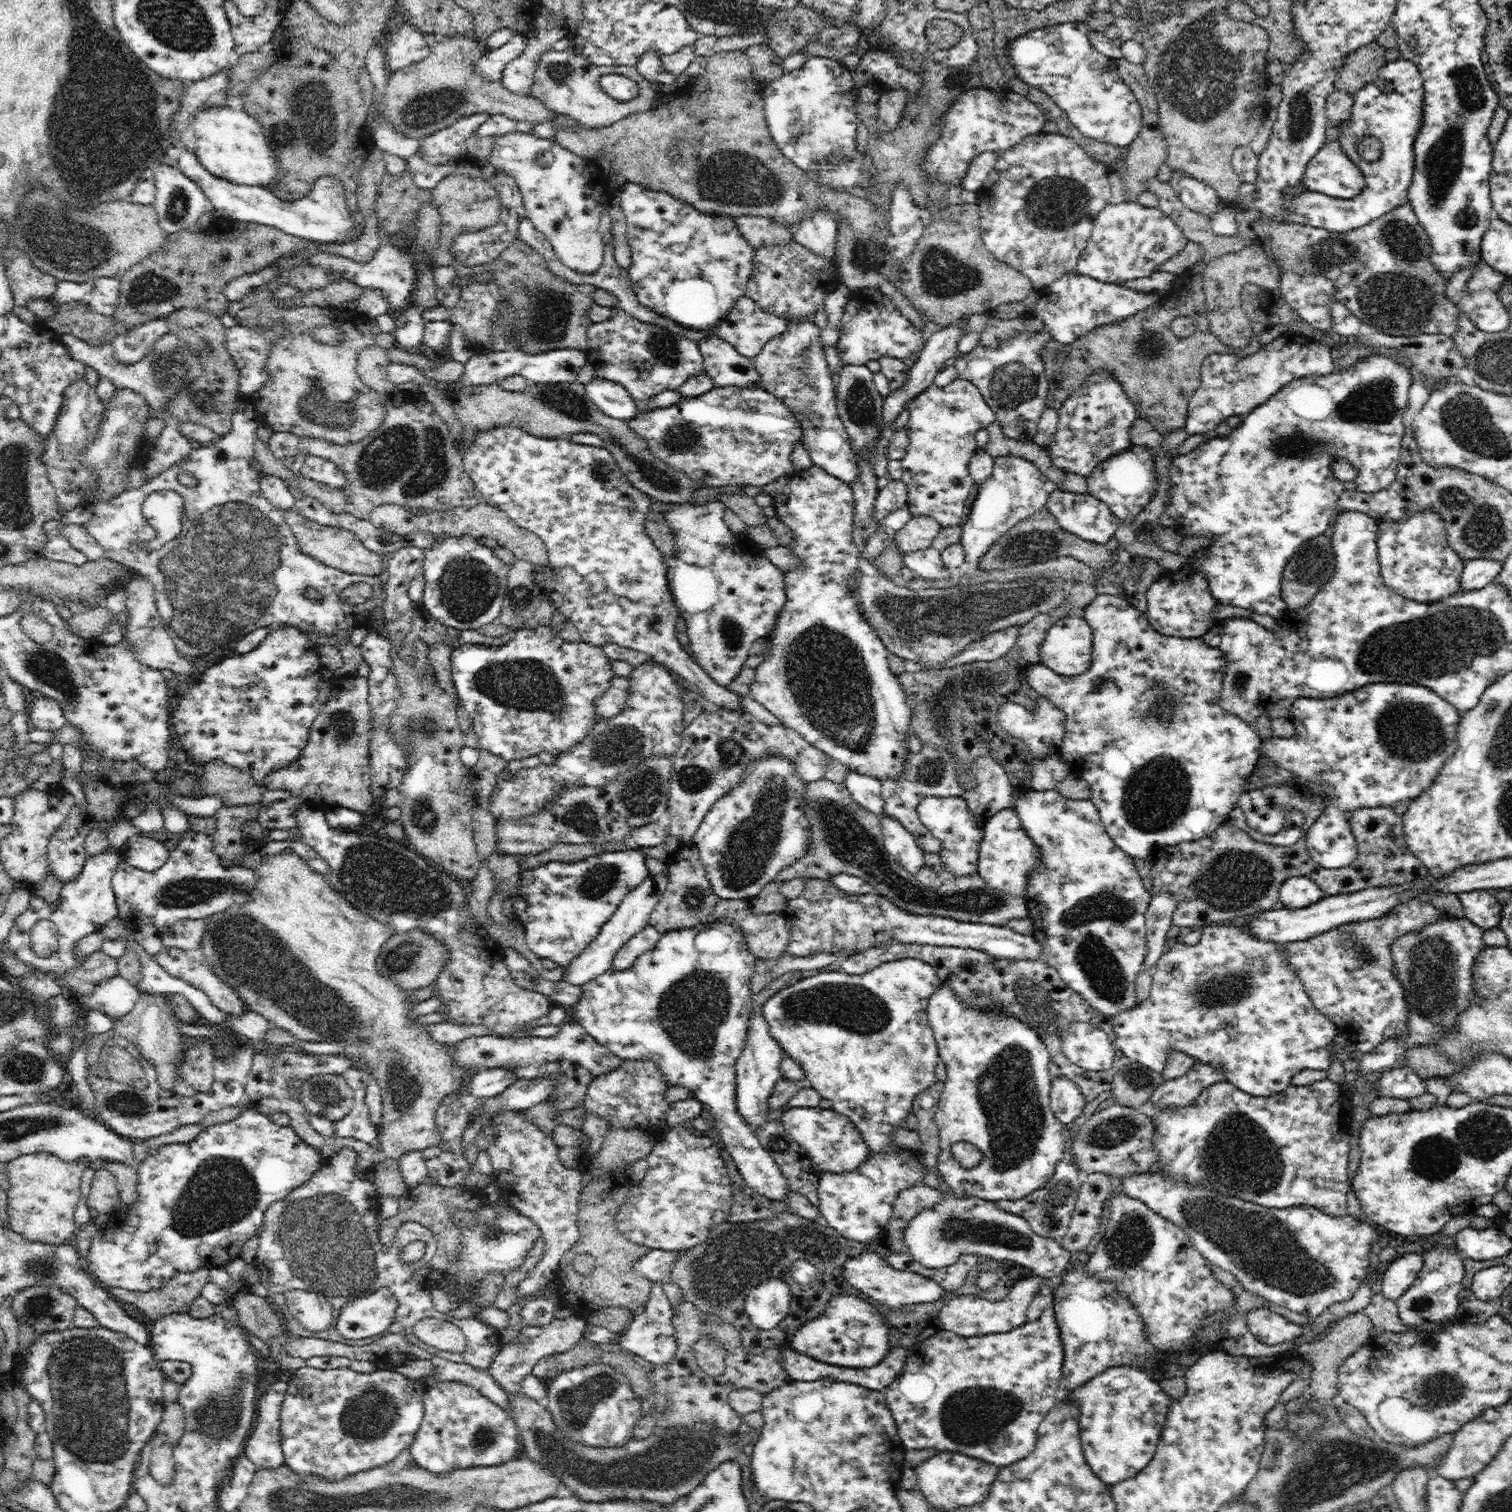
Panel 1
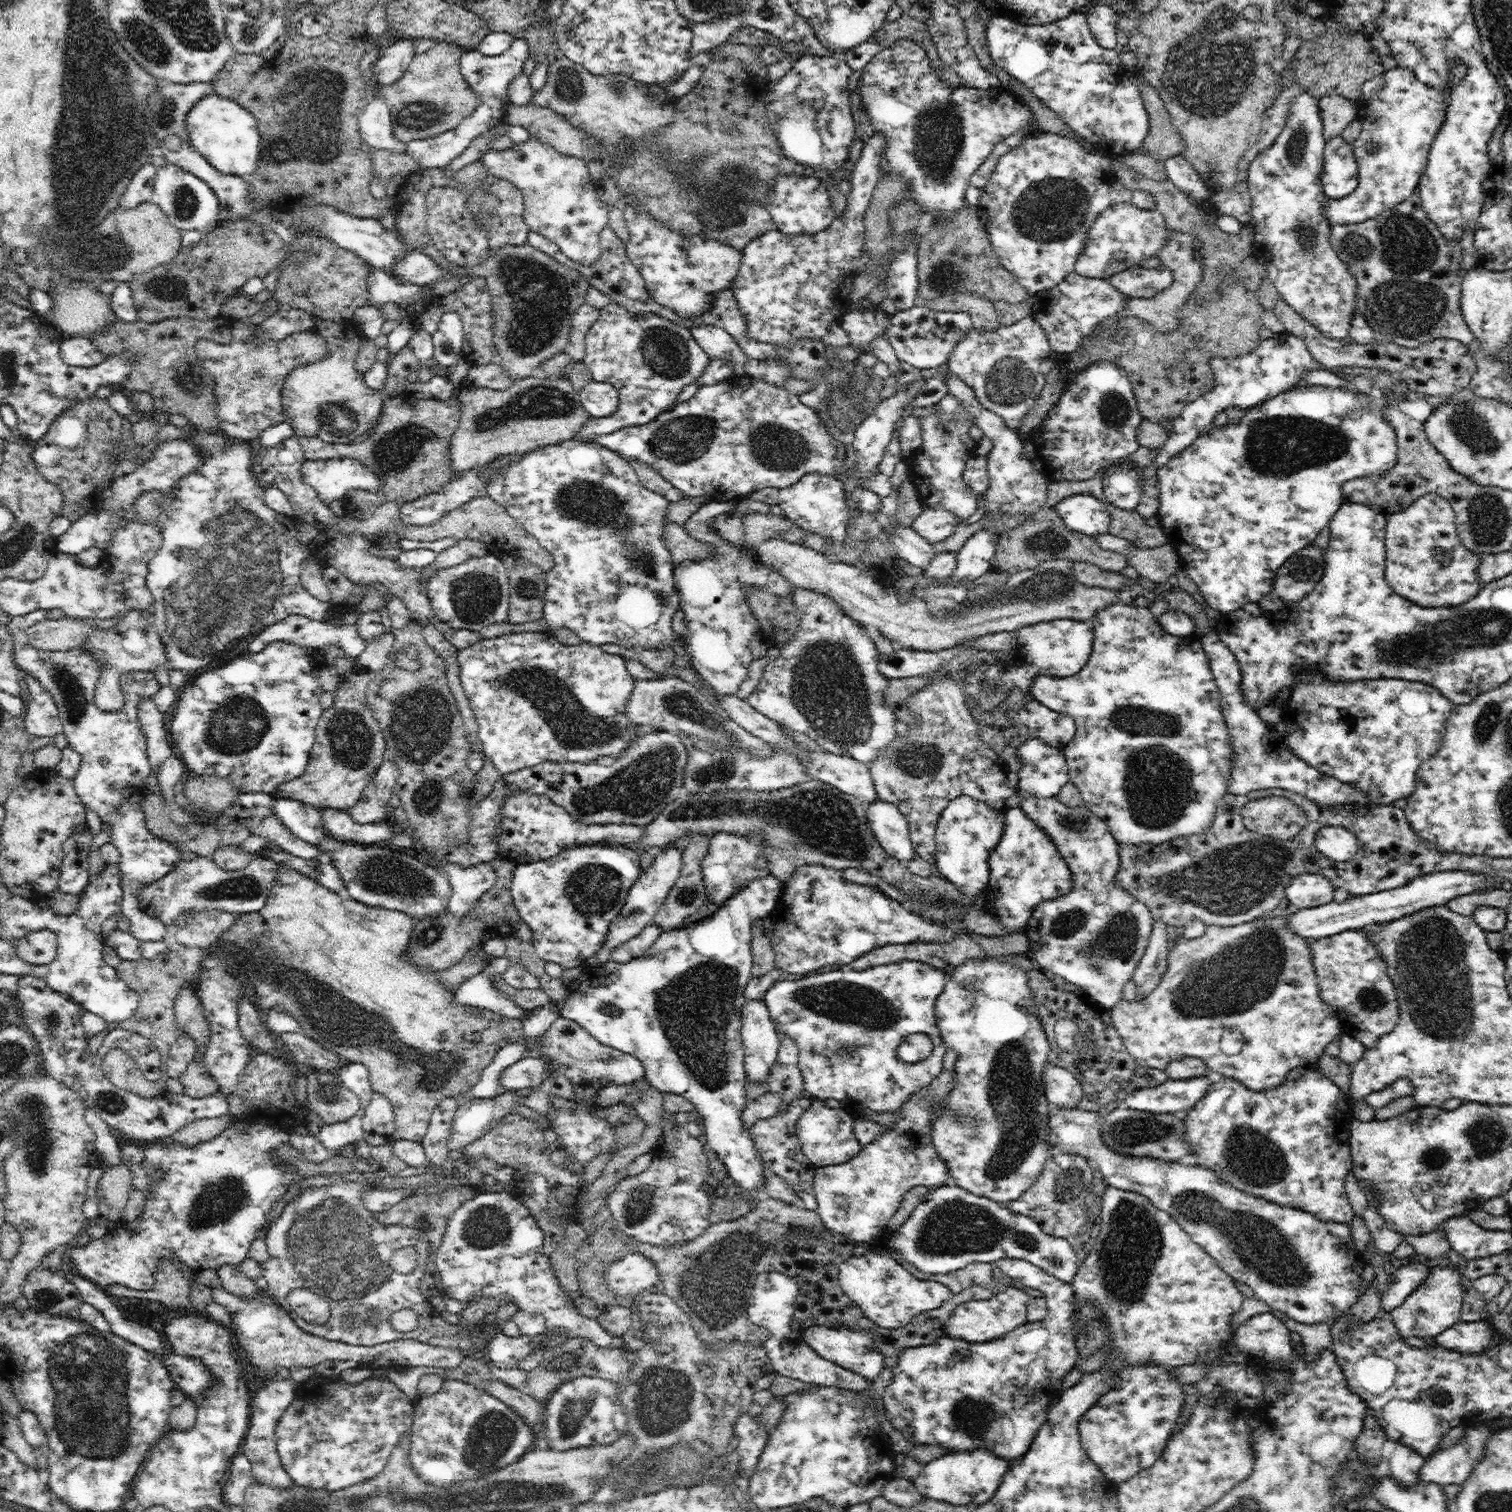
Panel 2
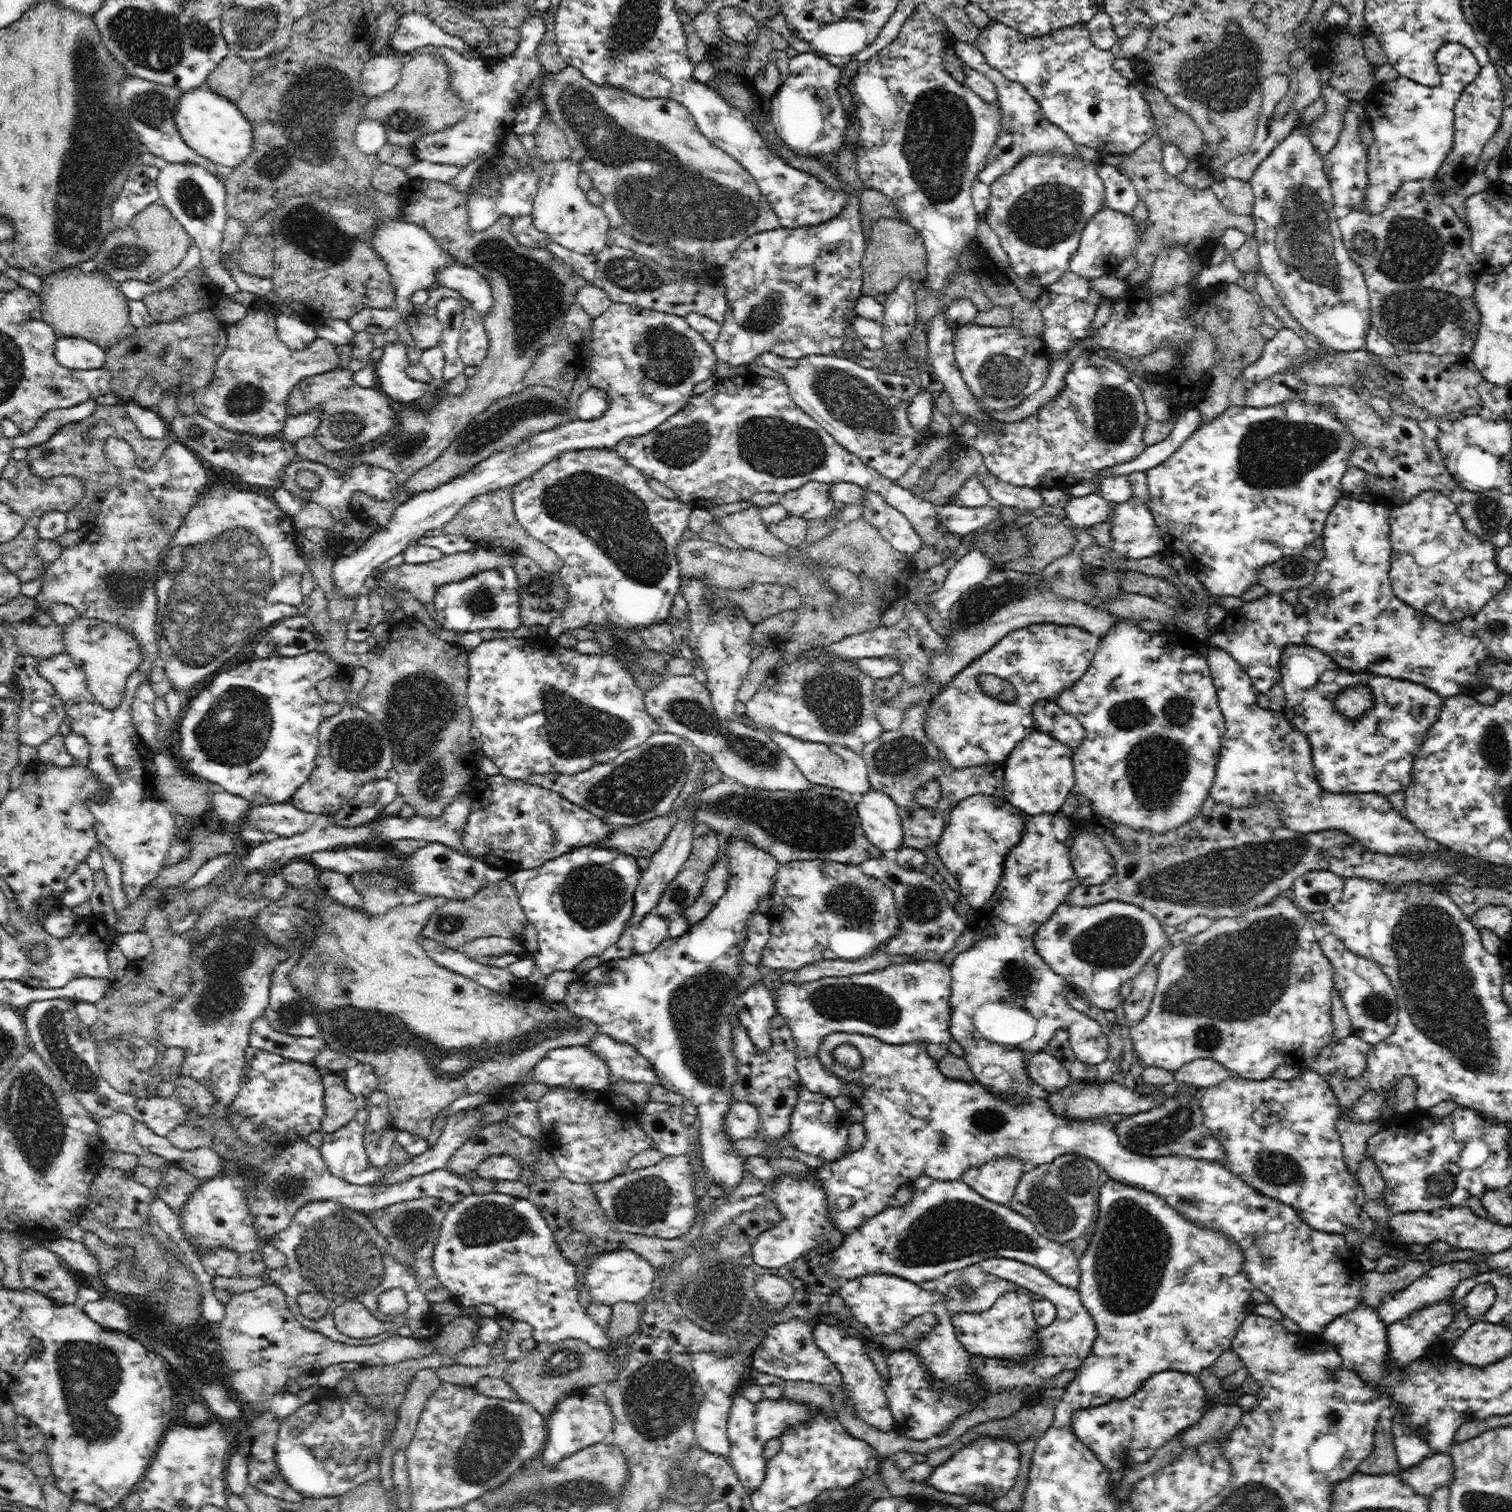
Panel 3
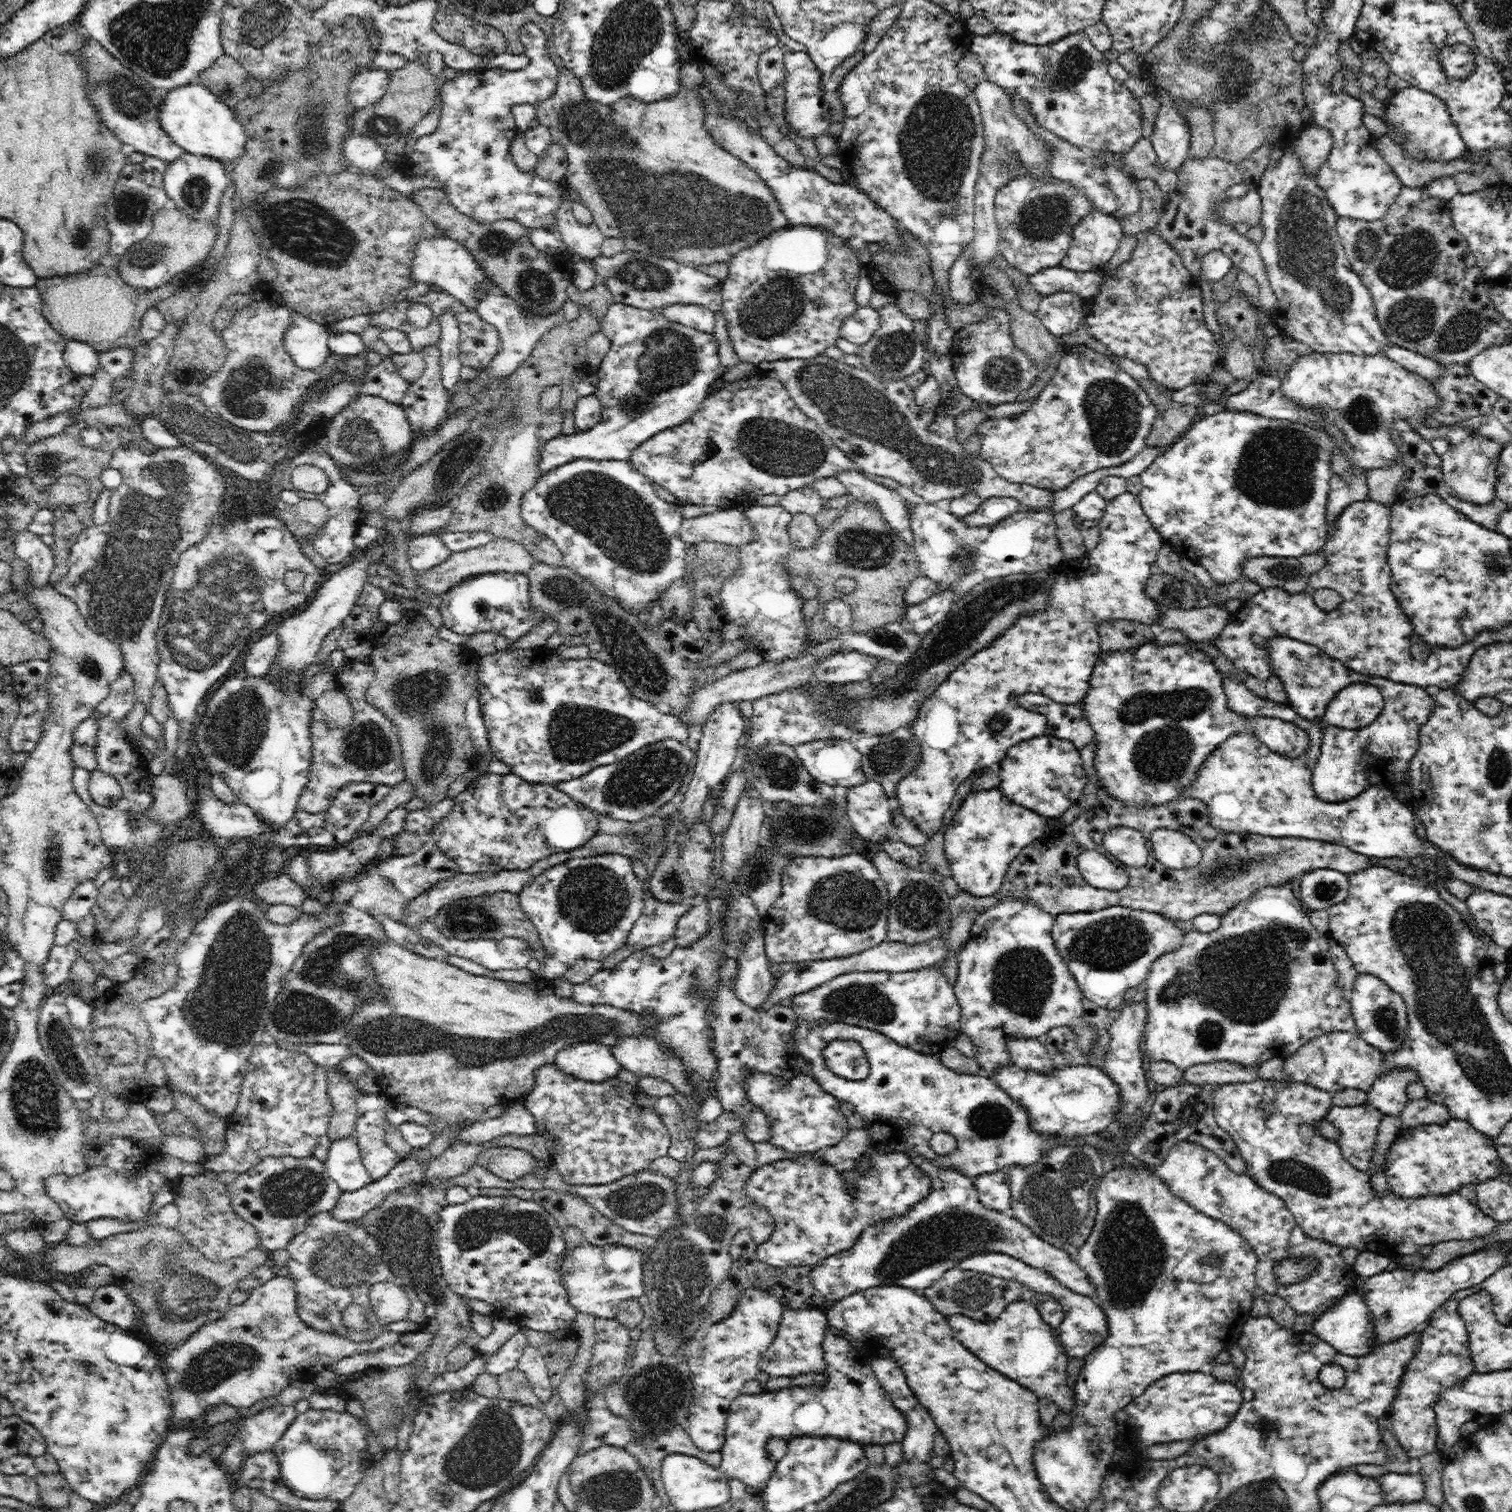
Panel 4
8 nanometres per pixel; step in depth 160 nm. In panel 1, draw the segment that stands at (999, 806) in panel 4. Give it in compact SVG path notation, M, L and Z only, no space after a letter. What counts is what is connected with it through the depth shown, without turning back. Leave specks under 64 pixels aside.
M926 796L916 808L922 824L942 843L940 850L941 868L954 877L976 874L978 870L978 851L982 843L985 823L978 823L972 815L966 799L961 796Z

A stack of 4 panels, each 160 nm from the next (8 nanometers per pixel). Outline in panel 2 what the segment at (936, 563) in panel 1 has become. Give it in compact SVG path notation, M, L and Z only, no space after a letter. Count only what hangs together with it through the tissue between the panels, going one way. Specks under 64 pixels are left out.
M912 526L892 528L889 537L896 547L897 555L910 564L926 570L930 566L930 561L934 558L935 552L932 545L926 538L920 537Z

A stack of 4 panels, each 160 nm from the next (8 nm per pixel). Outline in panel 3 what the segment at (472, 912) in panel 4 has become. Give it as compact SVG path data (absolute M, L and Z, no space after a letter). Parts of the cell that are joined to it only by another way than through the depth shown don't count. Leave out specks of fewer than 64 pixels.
M506 878L488 888L476 891L473 897L462 900L452 899L444 906L438 907L428 918L421 935L438 944L461 951L467 942L483 936L520 939L528 923L514 885Z

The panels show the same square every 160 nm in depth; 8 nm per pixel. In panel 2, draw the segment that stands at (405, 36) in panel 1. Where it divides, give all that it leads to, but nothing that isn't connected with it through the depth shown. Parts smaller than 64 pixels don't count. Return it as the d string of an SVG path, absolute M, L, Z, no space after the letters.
M402 37L387 48L380 49L379 57L371 72L374 72L376 82L381 87L392 85L402 78L415 55L414 41L415 39Z

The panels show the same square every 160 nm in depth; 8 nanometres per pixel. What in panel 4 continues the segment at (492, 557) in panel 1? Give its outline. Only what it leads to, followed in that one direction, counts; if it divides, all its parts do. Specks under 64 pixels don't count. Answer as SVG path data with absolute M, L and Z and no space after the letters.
M501 571L470 577L450 588L441 601L439 612L443 625L460 635L470 636L492 631L494 634L517 641L547 618L544 612L535 613L531 607L527 574Z

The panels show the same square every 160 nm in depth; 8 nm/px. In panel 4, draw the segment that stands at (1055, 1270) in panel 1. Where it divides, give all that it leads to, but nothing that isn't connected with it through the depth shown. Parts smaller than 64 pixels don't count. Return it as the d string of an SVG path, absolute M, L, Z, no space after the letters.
M918 1153L911 1159L922 1173L933 1178L931 1192L906 1214L866 1226L848 1250L833 1254L811 1268L812 1284L826 1301L824 1309L858 1290L874 1286L900 1285L922 1293L965 1258L991 1252L1004 1253L1028 1266L1044 1269L1072 1292L1095 1297L1096 1285L1090 1282L1077 1259L1072 1260L1069 1253L1034 1234L1029 1226L1014 1218L1011 1207L1004 1212L988 1210L979 1201L979 1193L968 1175L935 1167Z

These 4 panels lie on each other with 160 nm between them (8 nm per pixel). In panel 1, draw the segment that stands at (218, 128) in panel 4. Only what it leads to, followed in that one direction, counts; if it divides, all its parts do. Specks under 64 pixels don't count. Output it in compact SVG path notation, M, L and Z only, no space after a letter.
M226 104L202 108L202 112L196 112L195 118L194 152L205 170L234 184L264 188L270 186L278 172L278 163L256 118L249 116L244 108L234 110Z

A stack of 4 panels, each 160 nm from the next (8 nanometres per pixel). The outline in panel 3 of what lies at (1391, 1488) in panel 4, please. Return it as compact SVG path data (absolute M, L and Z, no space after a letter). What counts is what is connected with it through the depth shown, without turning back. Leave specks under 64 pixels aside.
M1450 1453L1431 1454L1416 1466L1400 1470L1399 1477L1414 1489L1416 1494L1431 1496L1436 1489L1448 1486L1453 1475L1453 1460Z

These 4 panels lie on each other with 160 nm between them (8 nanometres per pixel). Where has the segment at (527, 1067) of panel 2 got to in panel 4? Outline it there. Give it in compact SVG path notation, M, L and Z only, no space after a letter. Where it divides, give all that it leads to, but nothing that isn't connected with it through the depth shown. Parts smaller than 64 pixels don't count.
M591 1042L568 1046L556 1054L554 1064L565 1074L587 1082L610 1080L621 1070L610 1047Z

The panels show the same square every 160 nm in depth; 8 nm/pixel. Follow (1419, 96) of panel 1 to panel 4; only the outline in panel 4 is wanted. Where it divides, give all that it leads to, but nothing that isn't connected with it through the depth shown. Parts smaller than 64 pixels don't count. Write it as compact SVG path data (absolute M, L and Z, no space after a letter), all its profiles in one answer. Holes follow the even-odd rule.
M1460 43L1444 46L1438 54L1438 61L1452 82L1464 82L1475 69L1475 56L1468 46ZM1408 86L1405 90L1395 92L1390 103L1385 104L1386 123L1395 128L1394 143L1404 150L1405 154L1415 160L1428 162L1452 162L1462 157L1467 151L1457 125L1453 122L1448 107L1430 92Z

